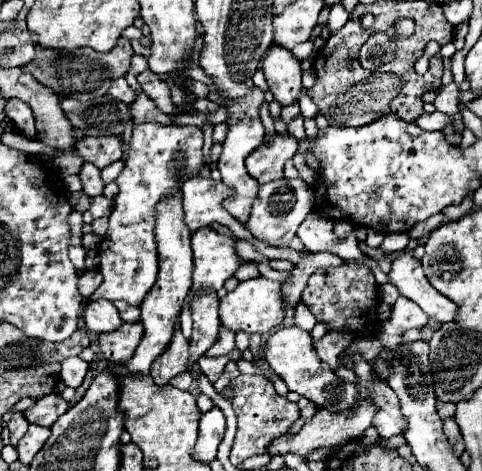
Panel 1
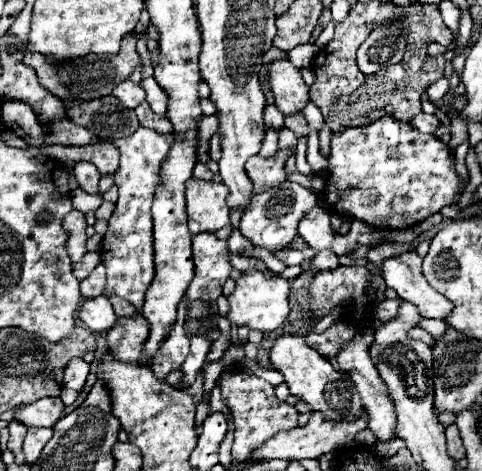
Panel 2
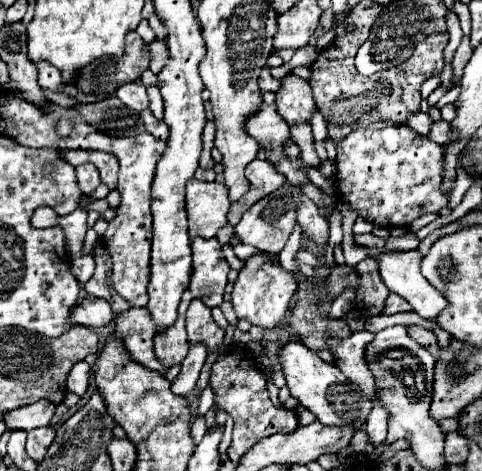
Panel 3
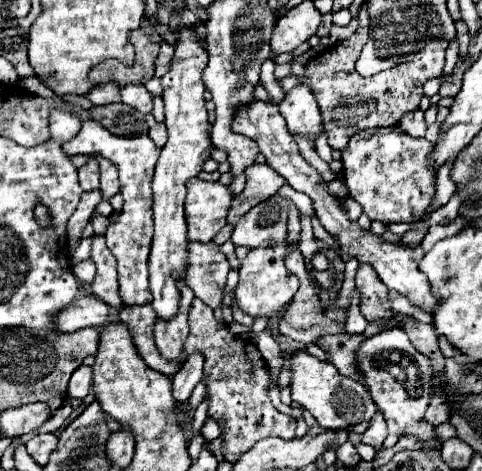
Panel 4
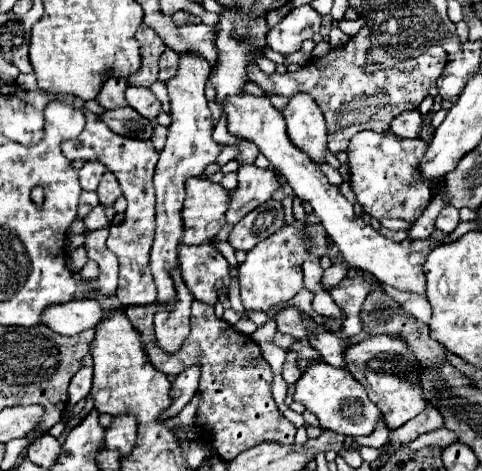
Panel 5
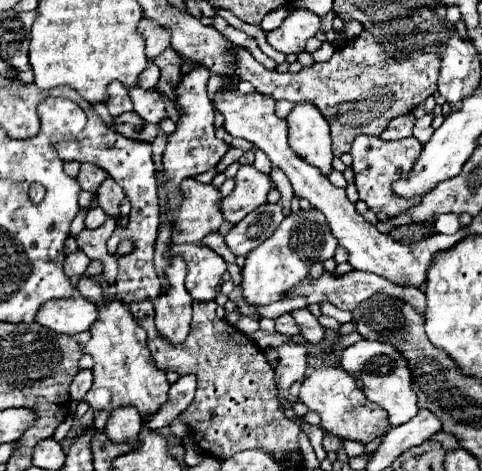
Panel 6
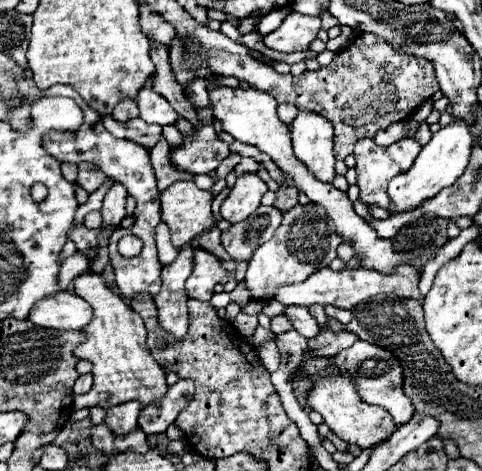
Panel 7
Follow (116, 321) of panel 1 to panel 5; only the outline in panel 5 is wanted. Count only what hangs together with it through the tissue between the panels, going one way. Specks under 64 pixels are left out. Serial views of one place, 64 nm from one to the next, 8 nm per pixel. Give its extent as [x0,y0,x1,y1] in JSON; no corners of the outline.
[42,298,106,336]

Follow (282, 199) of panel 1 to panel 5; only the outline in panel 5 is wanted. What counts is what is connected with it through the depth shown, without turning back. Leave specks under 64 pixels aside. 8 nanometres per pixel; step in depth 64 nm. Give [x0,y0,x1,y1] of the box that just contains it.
[228,200,284,250]

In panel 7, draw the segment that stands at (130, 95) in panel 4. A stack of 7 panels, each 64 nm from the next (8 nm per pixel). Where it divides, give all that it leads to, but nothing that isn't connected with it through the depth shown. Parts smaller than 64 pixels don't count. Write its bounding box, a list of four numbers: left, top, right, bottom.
[136,88,178,124]

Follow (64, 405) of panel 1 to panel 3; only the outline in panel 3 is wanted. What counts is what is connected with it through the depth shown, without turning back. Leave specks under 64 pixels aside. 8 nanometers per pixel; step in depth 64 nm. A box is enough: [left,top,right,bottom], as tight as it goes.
[4,400,56,430]

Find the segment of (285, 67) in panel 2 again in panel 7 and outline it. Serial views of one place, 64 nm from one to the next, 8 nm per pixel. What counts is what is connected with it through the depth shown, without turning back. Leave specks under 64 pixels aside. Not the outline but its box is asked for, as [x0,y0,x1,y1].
[290,112,334,182]

